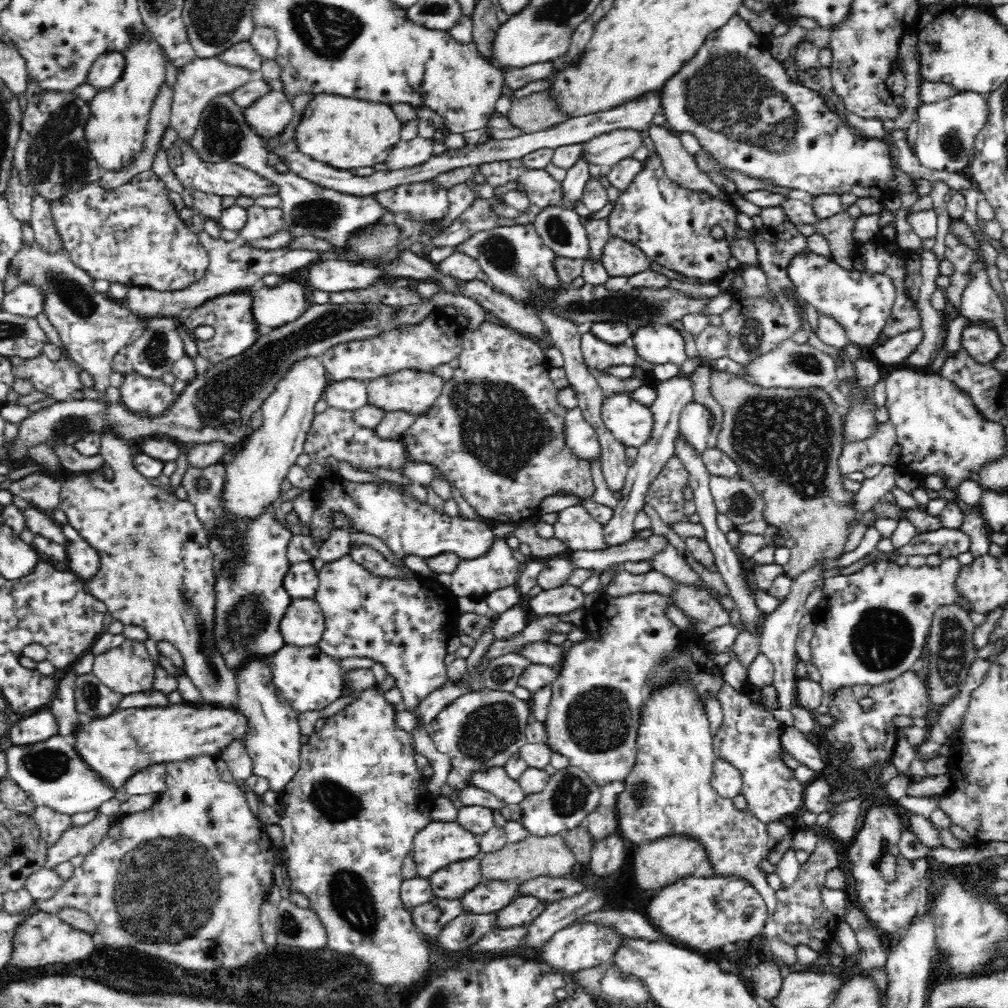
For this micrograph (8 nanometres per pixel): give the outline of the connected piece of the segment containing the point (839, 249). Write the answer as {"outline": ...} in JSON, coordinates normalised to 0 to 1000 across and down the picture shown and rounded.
{"outline":[[[838,208],[821,217],[813,217],[808,223],[810,230],[815,232],[822,240],[823,256],[835,266],[847,267],[848,256],[846,250],[846,217]]]}

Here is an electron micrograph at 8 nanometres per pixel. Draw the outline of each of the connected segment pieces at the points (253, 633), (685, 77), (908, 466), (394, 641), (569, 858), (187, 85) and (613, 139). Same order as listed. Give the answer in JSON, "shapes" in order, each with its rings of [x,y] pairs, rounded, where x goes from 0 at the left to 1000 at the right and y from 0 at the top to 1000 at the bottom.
{"shapes":[[[[268,504],[260,514],[248,520],[244,536],[246,560],[238,563],[229,576],[214,577],[214,639],[217,639],[217,646],[230,665],[234,665],[234,661],[247,648],[265,648],[265,651],[270,651],[283,640],[277,627],[277,618],[289,596],[281,583],[282,571],[289,562],[285,554],[289,532],[290,528],[273,516]]],[[[730,13],[720,20],[714,28],[704,33],[699,37],[698,42],[694,48],[690,50],[688,56],[684,57],[680,63],[660,81],[659,86],[653,91],[656,98],[655,111],[659,113],[663,123],[665,123],[665,131],[669,134],[674,134],[677,131],[686,131],[692,137],[696,150],[704,153],[716,167],[724,167],[724,169],[733,169],[739,174],[746,177],[755,177],[768,183],[768,185],[778,185],[778,187],[786,187],[803,190],[806,194],[812,193],[834,193],[847,192],[851,196],[871,196],[877,202],[881,198],[892,196],[893,187],[889,181],[889,165],[885,161],[885,149],[880,145],[879,141],[872,138],[854,138],[843,131],[843,128],[835,122],[831,114],[827,114],[819,106],[816,97],[812,95],[808,89],[796,85],[794,82],[787,81],[780,69],[777,67],[775,61],[770,60],[764,54],[763,43],[766,41],[768,35],[752,34],[744,27],[744,25],[730,16]]],[[[897,364],[885,368],[877,378],[880,389],[878,404],[882,407],[882,418],[888,423],[890,439],[895,442],[894,453],[887,462],[889,468],[914,473],[932,471],[938,475],[937,483],[948,486],[955,477],[961,476],[962,466],[968,469],[974,460],[996,452],[996,424],[978,418],[966,404],[964,396],[936,373]]],[[[346,551],[341,552],[337,556],[321,560],[316,567],[316,583],[312,595],[319,605],[322,625],[313,641],[334,656],[357,651],[370,653],[371,657],[381,659],[384,669],[391,673],[391,683],[395,683],[399,688],[402,702],[411,704],[444,676],[443,662],[440,659],[440,653],[445,648],[443,637],[447,630],[453,628],[456,614],[455,604],[450,599],[451,594],[445,584],[437,583],[430,574],[411,571],[407,575],[386,575],[370,571]]],[[[559,827],[546,829],[526,828],[517,835],[503,837],[493,845],[480,846],[476,849],[479,868],[483,874],[486,873],[508,873],[522,875],[534,869],[558,869],[565,867],[566,861],[573,859],[570,847],[562,836]]],[[[192,56],[190,60],[185,62],[181,68],[177,69],[177,79],[172,87],[173,97],[170,106],[169,126],[179,139],[189,142],[204,105],[212,97],[230,92],[231,89],[250,80],[253,76],[253,71],[238,65],[223,63],[216,57],[198,58]]],[[[609,129],[578,143],[577,158],[600,169],[625,157],[638,144],[635,132],[629,129]]]]}

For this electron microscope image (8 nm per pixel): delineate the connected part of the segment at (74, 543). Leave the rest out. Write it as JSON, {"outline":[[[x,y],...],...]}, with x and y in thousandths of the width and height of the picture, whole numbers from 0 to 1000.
{"outline":[[[65,536],[64,542],[67,565],[77,570],[81,575],[87,575],[96,567],[99,556],[97,550],[88,543],[85,536]]]}

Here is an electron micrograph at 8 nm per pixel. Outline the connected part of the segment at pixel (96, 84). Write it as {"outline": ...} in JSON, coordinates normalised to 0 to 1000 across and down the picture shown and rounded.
{"outline":[[[110,52],[98,56],[88,70],[83,83],[87,83],[97,91],[111,88],[123,75],[123,69],[125,69],[125,62],[122,53]]]}

